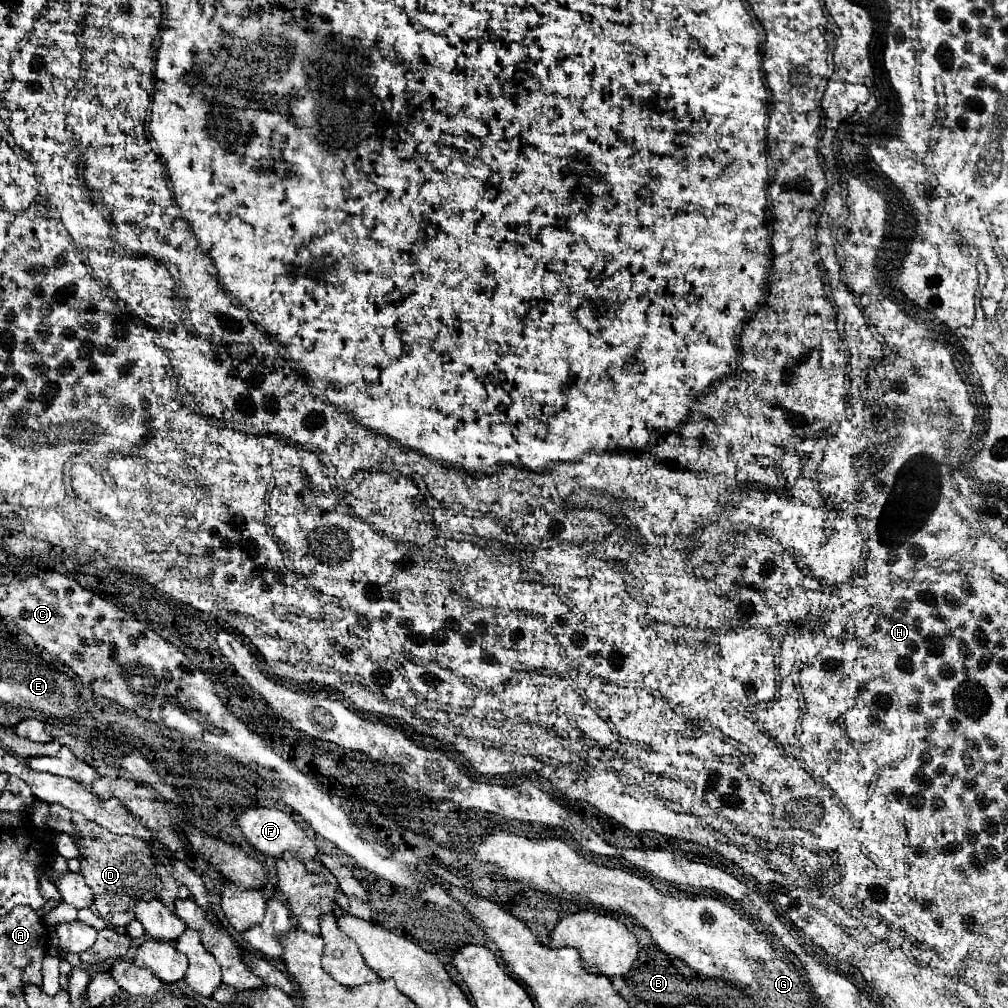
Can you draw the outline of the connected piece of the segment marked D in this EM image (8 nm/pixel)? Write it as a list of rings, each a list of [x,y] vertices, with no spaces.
[[[73,812],[73,826],[81,834],[81,874],[95,894],[93,904],[99,916],[111,926],[127,926],[135,918],[135,904],[141,900],[153,900],[163,886],[155,872],[155,858],[149,844],[133,836],[115,836],[77,812]]]

